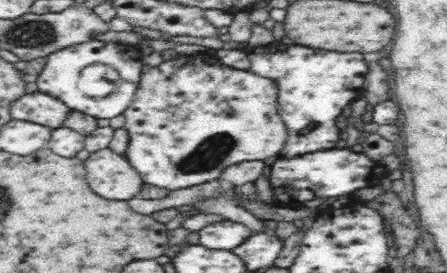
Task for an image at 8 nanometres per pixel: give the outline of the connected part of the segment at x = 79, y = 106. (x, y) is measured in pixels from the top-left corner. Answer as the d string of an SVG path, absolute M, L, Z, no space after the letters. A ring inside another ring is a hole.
M91 40L91 42L70 46L53 52L45 58L44 68L36 79L38 90L63 101L72 111L81 112L93 118L113 118L124 114L137 90L142 76L143 57L136 45L118 46L115 42ZM91 64L108 64L115 69L115 89L105 97L91 97L83 94L79 80L83 80L83 68Z

